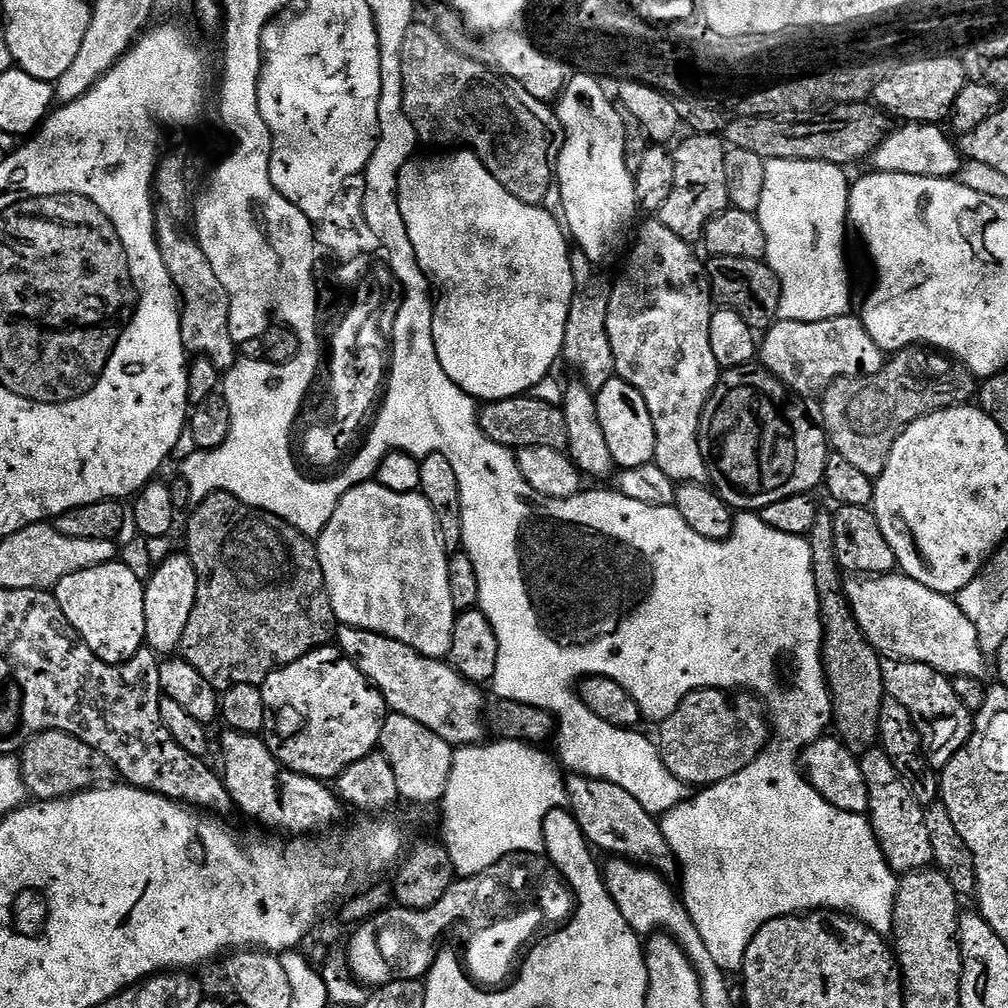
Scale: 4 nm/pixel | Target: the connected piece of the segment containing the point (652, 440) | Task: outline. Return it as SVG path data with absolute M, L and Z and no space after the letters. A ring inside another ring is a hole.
M613 378L595 393L598 406L598 422L602 434L606 434L606 446L612 455L613 465L617 469L637 468L651 464L656 458L656 435L646 398L630 382Z

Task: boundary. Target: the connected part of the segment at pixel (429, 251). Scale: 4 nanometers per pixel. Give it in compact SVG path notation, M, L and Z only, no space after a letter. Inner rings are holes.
M452 150L449 156L432 156L429 160L420 160L421 158L413 158L409 160L406 166L402 166L400 177L398 178L398 206L402 210L402 222L406 222L406 234L410 234L410 246L414 246L414 254L416 255L416 265L424 272L425 277L430 281L431 287L438 293L438 304L444 309L436 312L436 349L438 350L438 362L442 362L442 370L446 370L446 374L450 374L450 378L454 383L460 385L460 389L469 396L480 402L491 402L494 400L505 400L511 396L523 396L528 394L532 387L541 382L544 376L549 375L553 371L552 368L561 359L564 346L563 338L566 334L567 318L571 312L572 298L575 294L575 282L571 272L570 240L566 235L565 229L562 227L561 221L556 220L547 212L547 207L539 204L527 204L518 198L514 198L514 194L510 194L510 190L506 190L506 186L502 186L502 182L498 182L498 178L494 178L494 174L490 174L488 167L482 163L479 156L471 150Z

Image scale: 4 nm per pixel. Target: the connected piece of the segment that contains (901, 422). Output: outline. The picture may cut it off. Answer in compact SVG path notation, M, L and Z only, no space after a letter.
M896 354L878 374L845 376L825 388L822 427L835 451L862 474L881 476L888 455L898 438L918 418L947 408L968 406L977 399L978 380L967 368L956 366L952 376L935 376L932 372L916 372L912 354Z

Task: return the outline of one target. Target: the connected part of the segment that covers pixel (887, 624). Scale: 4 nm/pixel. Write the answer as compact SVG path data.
M860 574L847 581L846 591L858 626L885 657L922 662L949 678L985 675L989 657L978 642L978 630L953 597L930 590L903 574Z

